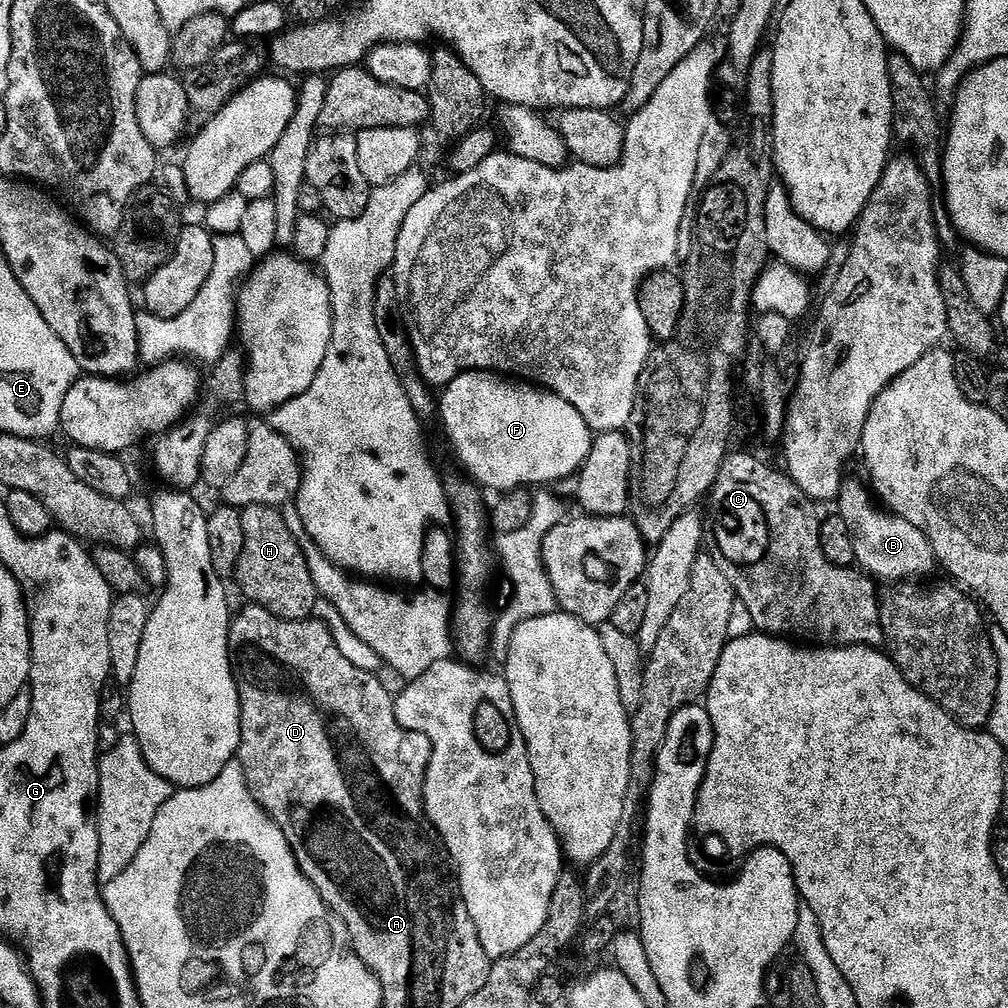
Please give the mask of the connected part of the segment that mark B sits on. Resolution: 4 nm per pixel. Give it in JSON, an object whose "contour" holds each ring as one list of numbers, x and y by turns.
{"contour":[[848,482,843,485,838,497,838,515,845,520,845,526,851,536,855,563,860,563,859,567,876,582,916,582,920,580,919,576,928,576,932,571,937,571,938,561,924,532,918,530,918,526,906,522,906,518,883,507,875,508,872,505,873,497,869,489,865,488,860,484]]}

